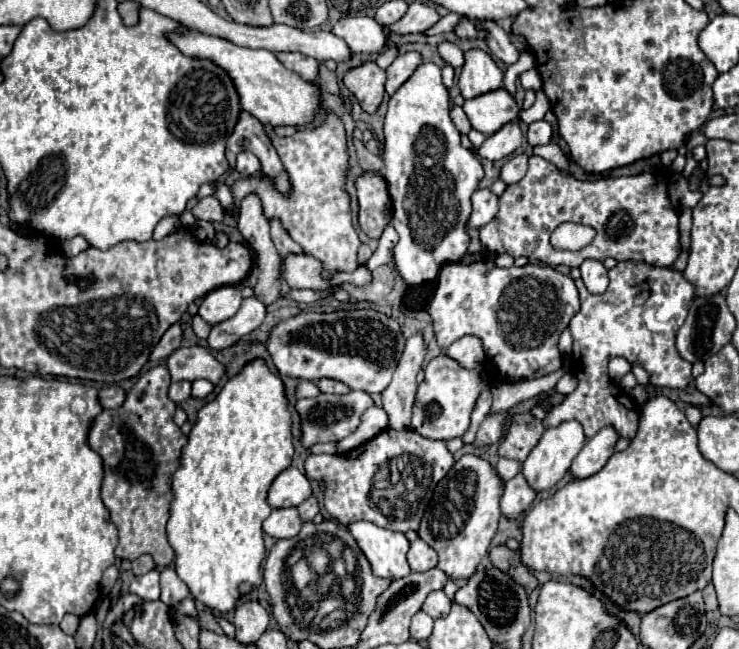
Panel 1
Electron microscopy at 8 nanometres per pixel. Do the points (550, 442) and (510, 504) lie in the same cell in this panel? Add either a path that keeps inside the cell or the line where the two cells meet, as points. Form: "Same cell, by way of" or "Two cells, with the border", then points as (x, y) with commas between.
Two cells, with the border (522, 472), (523, 475), (527, 478), (529, 485), (531, 485), (531, 487), (533, 487), (533, 489), (535, 489), (535, 491), (538, 491), (540, 494)

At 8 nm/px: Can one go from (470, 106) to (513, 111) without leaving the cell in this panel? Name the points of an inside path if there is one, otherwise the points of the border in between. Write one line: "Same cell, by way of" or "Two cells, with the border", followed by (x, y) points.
Same cell, by way of (476, 116)

